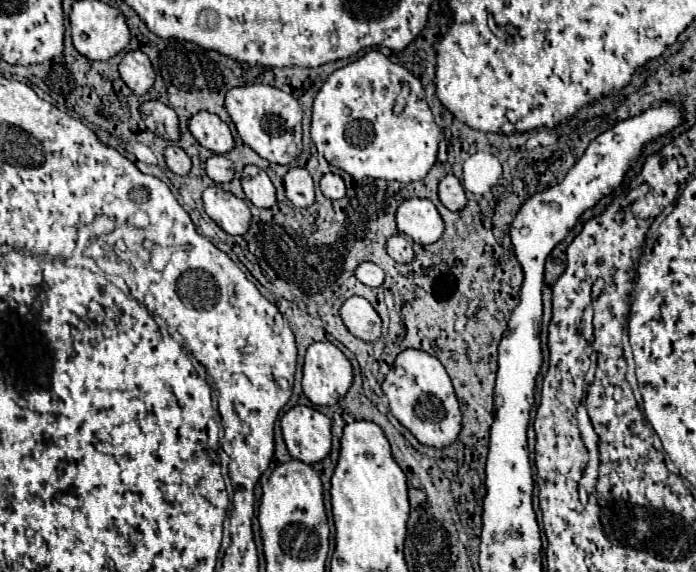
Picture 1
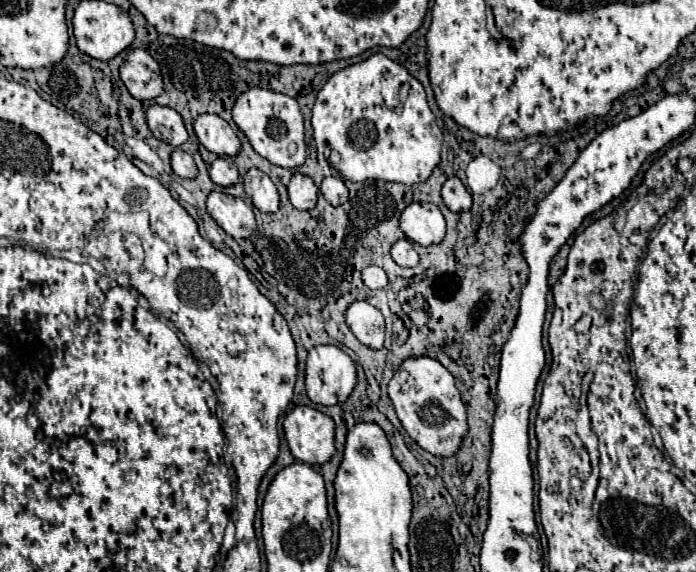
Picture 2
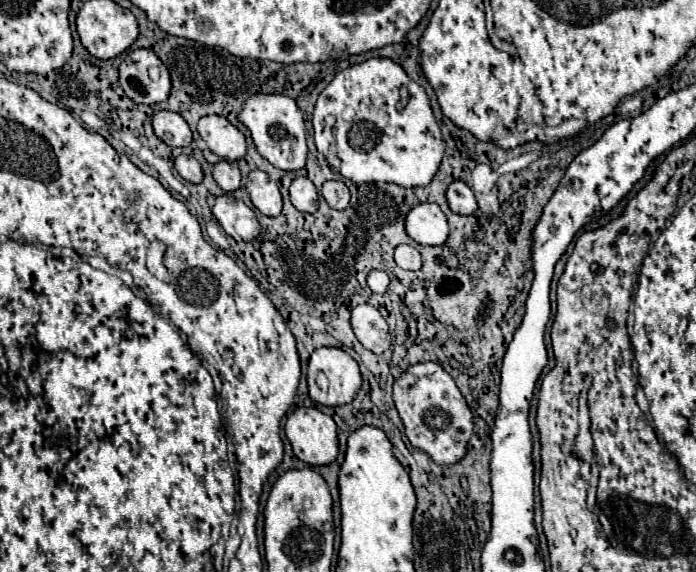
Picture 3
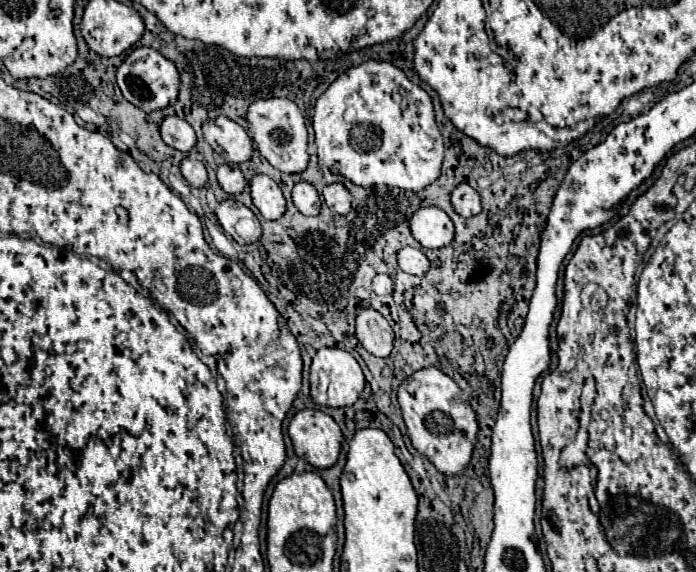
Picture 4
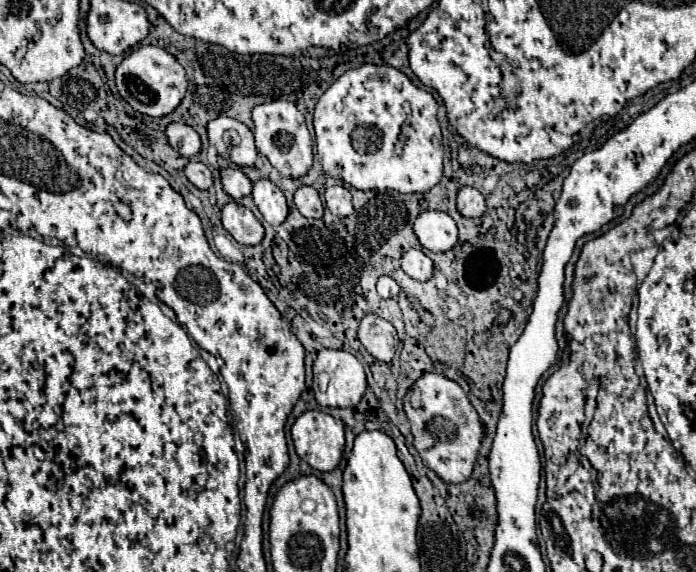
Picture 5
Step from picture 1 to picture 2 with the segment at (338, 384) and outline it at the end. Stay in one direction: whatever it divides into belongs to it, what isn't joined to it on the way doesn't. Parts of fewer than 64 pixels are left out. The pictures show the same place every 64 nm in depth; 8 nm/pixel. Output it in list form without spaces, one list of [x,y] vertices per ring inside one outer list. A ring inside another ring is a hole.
[[[314,346],[306,362],[308,398],[322,406],[346,402],[356,386],[356,364],[338,346]]]

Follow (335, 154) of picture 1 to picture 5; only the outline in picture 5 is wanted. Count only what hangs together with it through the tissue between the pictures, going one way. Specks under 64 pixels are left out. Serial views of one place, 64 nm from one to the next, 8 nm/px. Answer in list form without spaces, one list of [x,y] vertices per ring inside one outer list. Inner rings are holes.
[[[364,64],[344,72],[318,100],[314,112],[316,152],[326,174],[340,178],[356,190],[396,190],[402,194],[428,192],[442,178],[442,132],[436,120],[436,100],[414,86],[406,74],[392,66]]]

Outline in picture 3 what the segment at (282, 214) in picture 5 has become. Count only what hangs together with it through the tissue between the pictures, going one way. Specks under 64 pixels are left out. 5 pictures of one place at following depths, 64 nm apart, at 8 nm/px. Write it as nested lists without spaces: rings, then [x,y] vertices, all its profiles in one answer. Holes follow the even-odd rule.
[[[254,170],[248,176],[248,184],[246,184],[252,204],[264,214],[264,216],[278,216],[282,212],[282,196],[280,190],[276,186],[276,182],[272,182],[264,172]]]

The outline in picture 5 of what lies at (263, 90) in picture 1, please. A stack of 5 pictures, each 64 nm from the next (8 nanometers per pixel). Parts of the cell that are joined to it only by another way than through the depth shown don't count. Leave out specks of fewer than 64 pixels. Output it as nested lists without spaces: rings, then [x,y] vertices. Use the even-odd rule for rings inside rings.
[[[274,100],[270,104],[260,104],[252,112],[254,120],[254,136],[256,148],[262,156],[270,160],[270,164],[288,178],[302,178],[312,168],[312,136],[306,128],[304,116],[292,102]]]

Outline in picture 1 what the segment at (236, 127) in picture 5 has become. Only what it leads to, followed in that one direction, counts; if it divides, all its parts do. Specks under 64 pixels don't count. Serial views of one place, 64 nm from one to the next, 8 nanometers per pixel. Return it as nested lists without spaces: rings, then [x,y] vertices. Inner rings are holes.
[[[198,112],[190,120],[192,136],[210,152],[226,154],[234,148],[234,138],[226,122],[222,122],[216,114]]]

